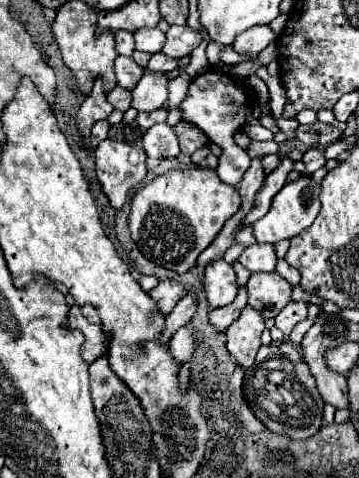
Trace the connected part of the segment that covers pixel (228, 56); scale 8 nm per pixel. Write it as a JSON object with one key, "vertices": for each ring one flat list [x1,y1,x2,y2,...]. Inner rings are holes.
{"vertices":[[225,46,223,52,221,52,221,62,227,64,227,66,233,66,237,62,244,62,246,58,242,54,237,54,231,46]]}

